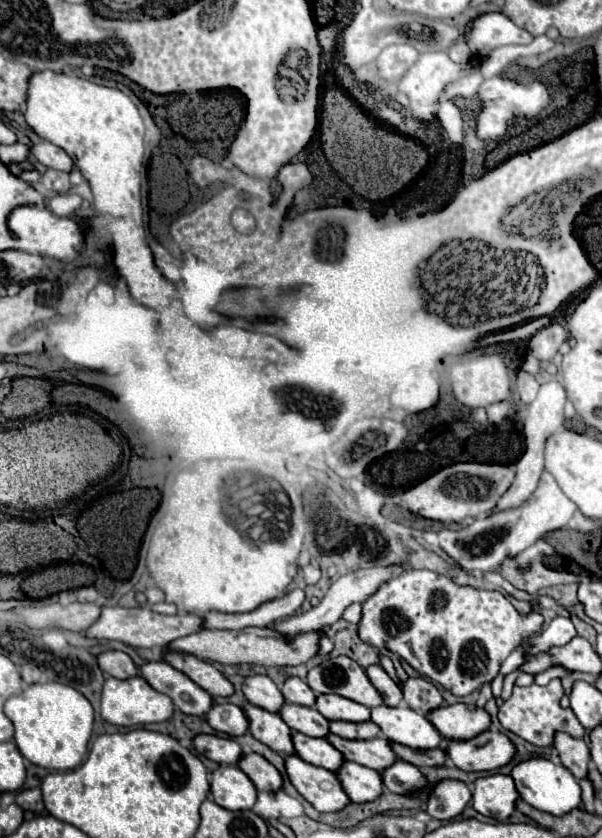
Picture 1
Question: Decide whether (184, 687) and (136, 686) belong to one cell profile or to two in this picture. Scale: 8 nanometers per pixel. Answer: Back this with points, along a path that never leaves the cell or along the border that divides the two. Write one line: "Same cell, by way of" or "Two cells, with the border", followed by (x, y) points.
Two cells, with the border (140, 675), (157, 692), (170, 696), (175, 709)

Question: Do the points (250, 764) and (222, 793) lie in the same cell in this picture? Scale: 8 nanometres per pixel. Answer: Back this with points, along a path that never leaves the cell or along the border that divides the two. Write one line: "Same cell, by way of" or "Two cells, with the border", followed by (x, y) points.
Two cells, with the border (236, 765), (249, 777), (249, 780), (253, 782), (255, 788), (258, 791)

